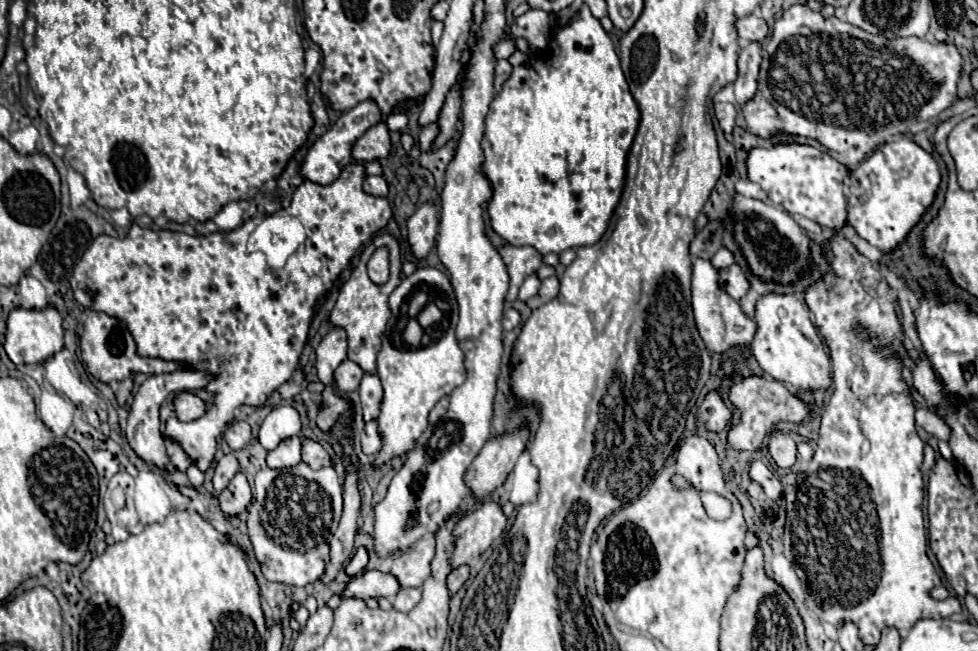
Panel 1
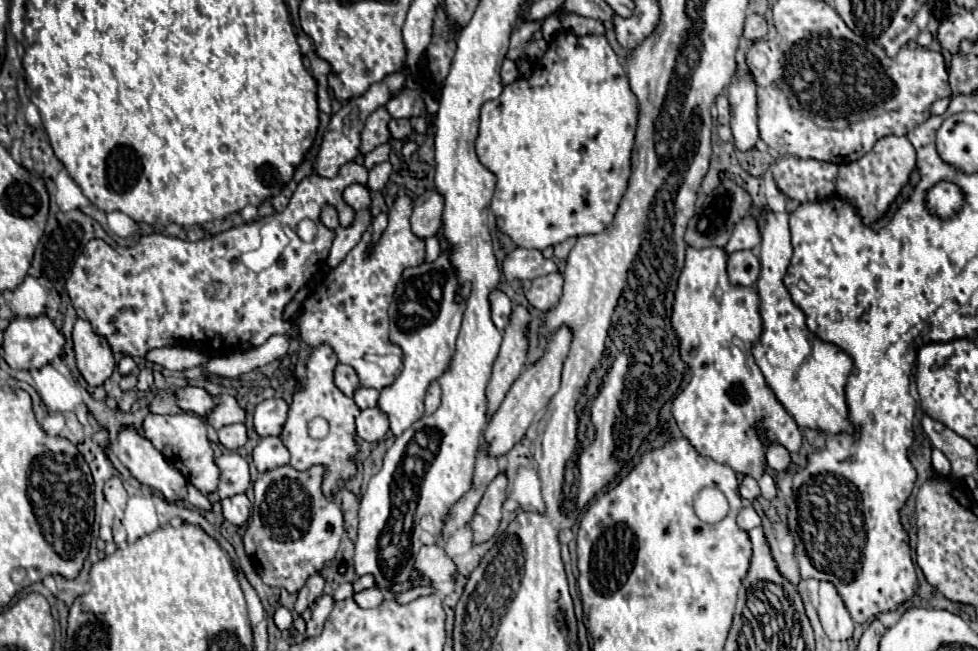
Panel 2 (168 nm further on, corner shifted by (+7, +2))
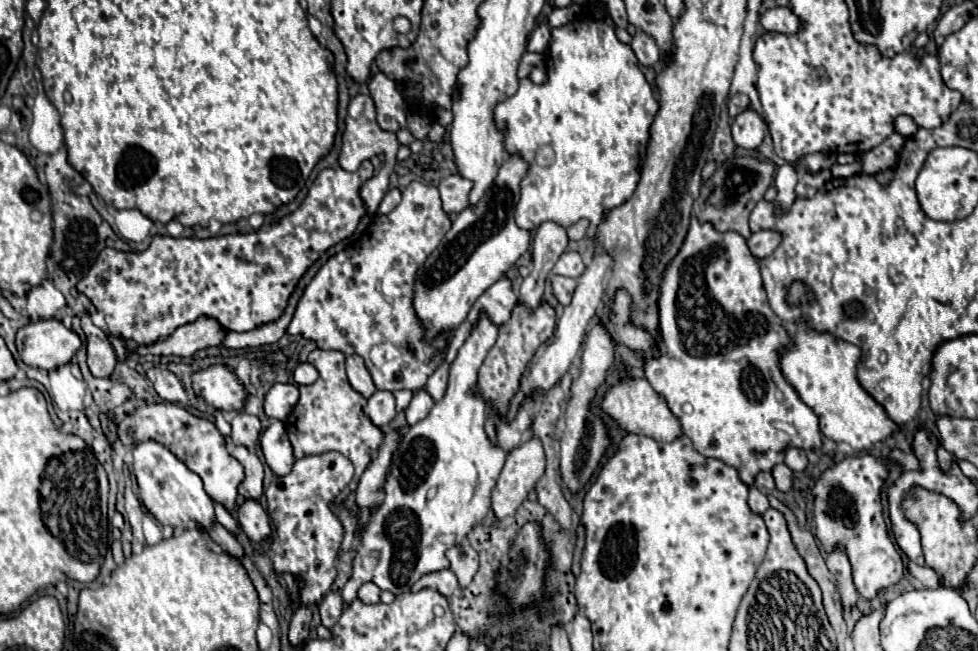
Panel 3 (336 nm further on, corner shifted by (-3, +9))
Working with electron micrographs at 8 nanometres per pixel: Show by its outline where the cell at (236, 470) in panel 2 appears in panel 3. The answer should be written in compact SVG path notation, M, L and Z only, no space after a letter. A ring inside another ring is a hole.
M235 446L231 452L233 458L237 458L245 468L245 480L239 486L239 494L243 498L259 498L263 494L263 464L261 460L249 452L245 446Z

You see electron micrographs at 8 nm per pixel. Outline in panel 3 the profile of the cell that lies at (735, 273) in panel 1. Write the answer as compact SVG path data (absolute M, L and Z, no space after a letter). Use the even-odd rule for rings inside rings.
M761 230L761 232L755 232L749 240L747 240L747 246L751 250L751 254L757 258L757 260L763 260L767 258L781 242L781 234L779 232L773 232L773 230Z

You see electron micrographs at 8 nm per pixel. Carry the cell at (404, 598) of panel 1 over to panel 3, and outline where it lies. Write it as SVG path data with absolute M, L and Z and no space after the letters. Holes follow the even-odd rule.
M439 570L439 572L433 572L433 574L427 574L423 576L421 580L417 580L413 586L411 586L411 592L419 592L423 588L433 588L433 590L439 590L443 596L451 596L455 590L457 590L457 578L451 570Z

